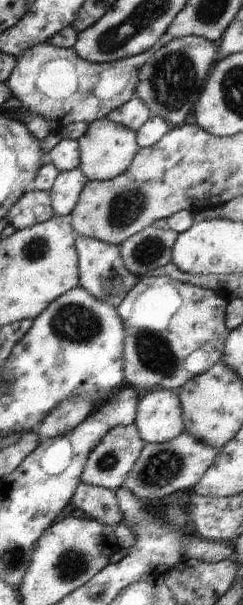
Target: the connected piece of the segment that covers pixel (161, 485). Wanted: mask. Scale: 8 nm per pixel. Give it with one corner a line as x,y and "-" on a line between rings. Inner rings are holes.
185,432
171,441
146,444
139,459
135,461
132,471
127,473
123,487
129,489
137,499
142,499
143,503
149,500
163,500
171,493
178,491
193,491
196,483
199,483
199,479
207,471
207,467
213,465
219,451
221,449
207,447
205,443

